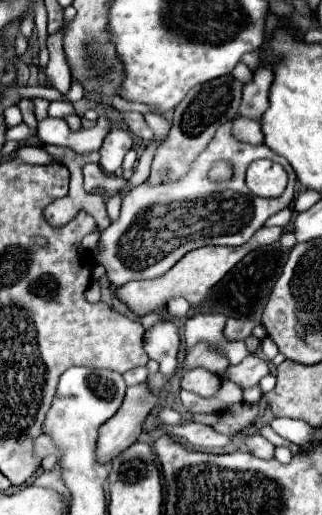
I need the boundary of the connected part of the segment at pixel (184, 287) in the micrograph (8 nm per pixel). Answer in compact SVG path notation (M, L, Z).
M261 227L245 245L241 247L201 247L195 251L189 251L183 259L179 259L175 263L175 267L171 267L165 275L157 277L157 279L149 279L149 281L131 281L123 287L119 287L115 293L117 297L135 313L135 315L147 315L147 313L155 313L159 309L163 309L167 305L167 301L171 297L185 297L193 307L201 305L207 297L211 287L221 281L225 277L225 273L235 267L247 253L251 253L257 247L263 245L271 245L279 241L281 233L284 232L283 227Z

